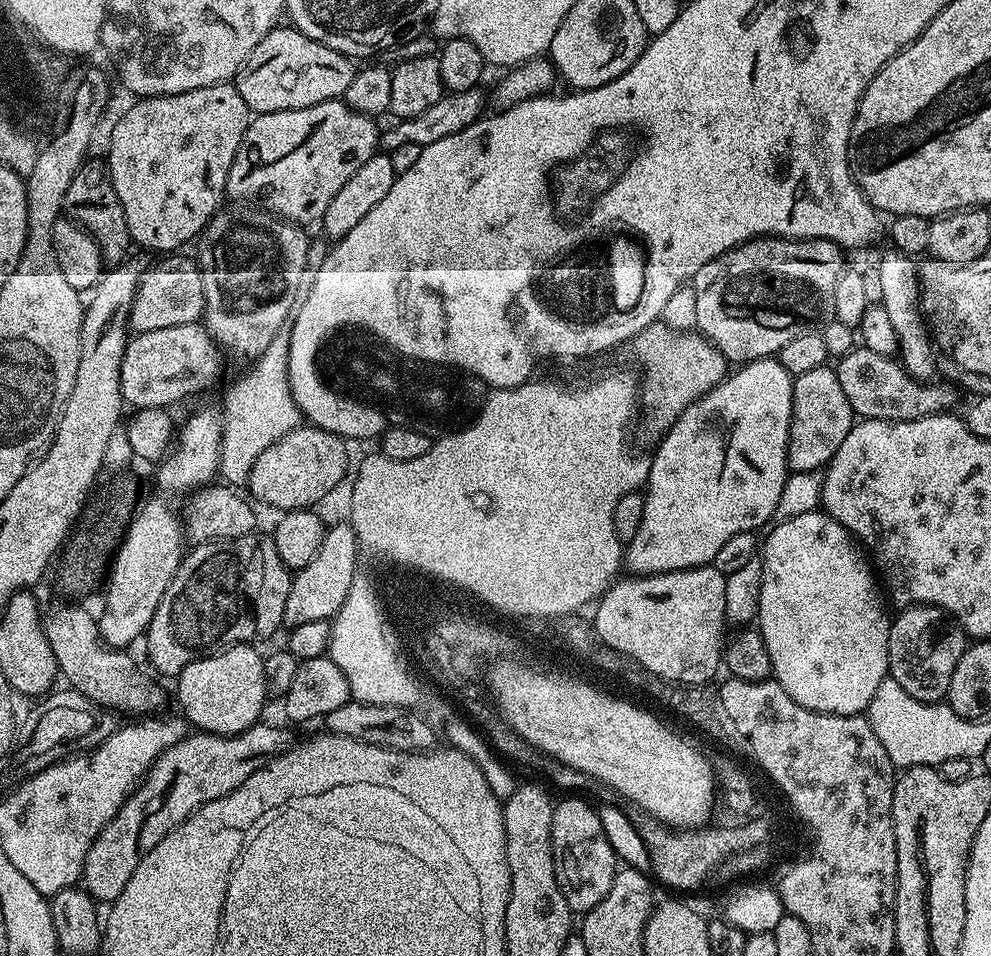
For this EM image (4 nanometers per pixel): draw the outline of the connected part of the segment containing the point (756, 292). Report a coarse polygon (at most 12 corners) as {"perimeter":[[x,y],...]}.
{"perimeter":[[758,236],[690,281],[736,366],[833,315],[829,240]]}

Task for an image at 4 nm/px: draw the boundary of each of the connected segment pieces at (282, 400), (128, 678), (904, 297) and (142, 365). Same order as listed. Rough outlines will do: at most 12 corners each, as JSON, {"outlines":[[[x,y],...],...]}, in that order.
{"outlines":[[[283,320],[220,406],[218,472],[248,481],[258,455],[295,429]],[[47,609],[67,687],[117,714],[152,714],[164,692],[95,615]],[[888,250],[882,298],[898,360],[917,382],[936,372],[918,264]],[[203,323],[137,332],[122,356],[129,409],[171,409],[220,376]]]}

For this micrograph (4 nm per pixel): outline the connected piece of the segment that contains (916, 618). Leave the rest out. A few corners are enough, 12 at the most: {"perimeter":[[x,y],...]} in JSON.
{"perimeter":[[913,604],[889,623],[888,676],[943,701],[966,633],[942,608]]}

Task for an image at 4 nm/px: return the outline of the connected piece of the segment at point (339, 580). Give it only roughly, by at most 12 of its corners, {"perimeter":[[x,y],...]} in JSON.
{"perimeter":[[351,523],[293,575],[284,624],[331,621],[356,581]]}

